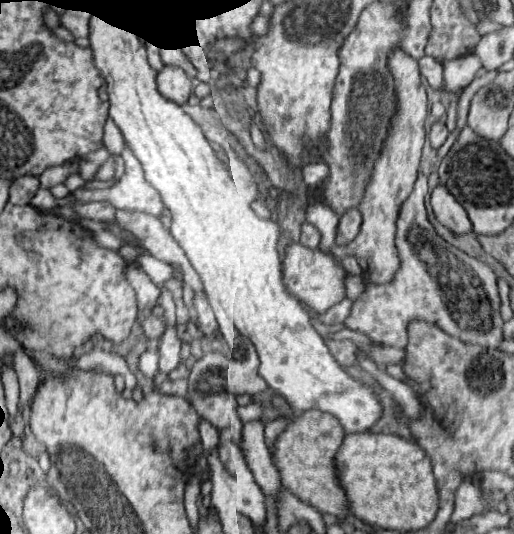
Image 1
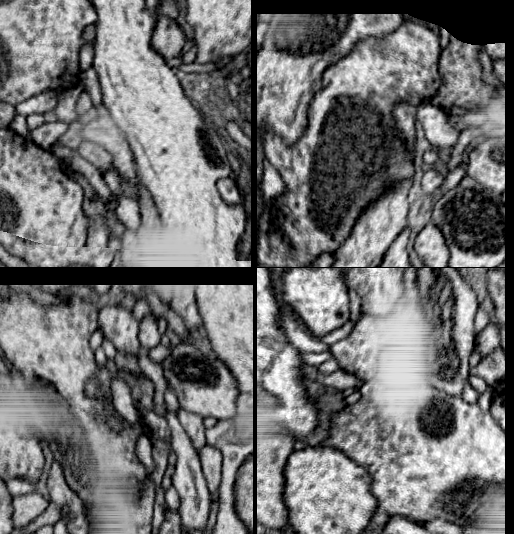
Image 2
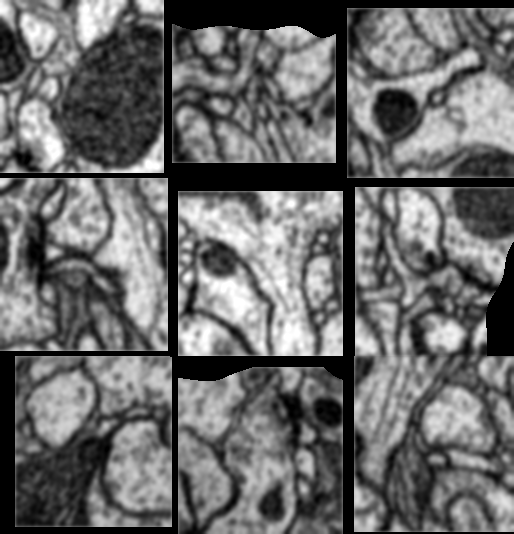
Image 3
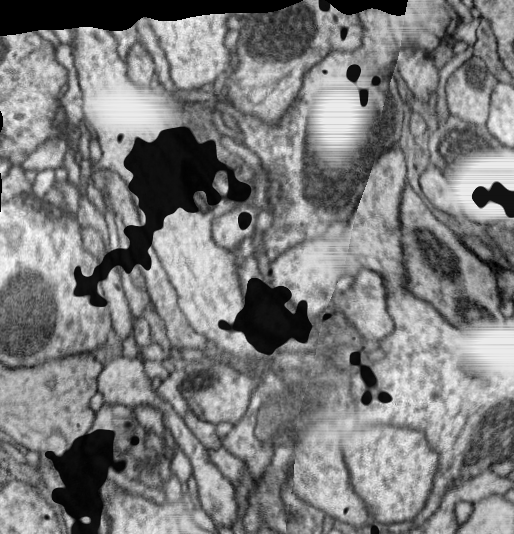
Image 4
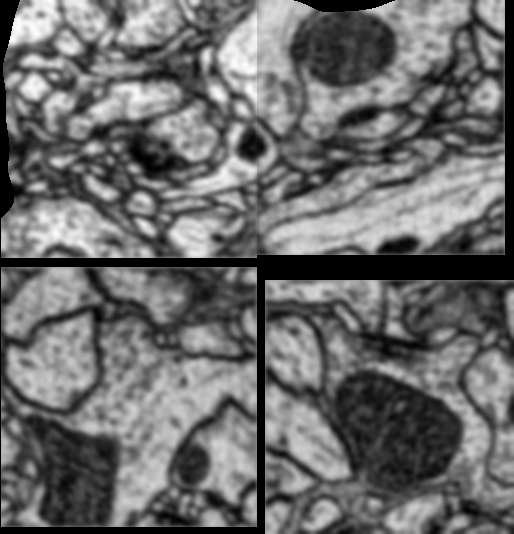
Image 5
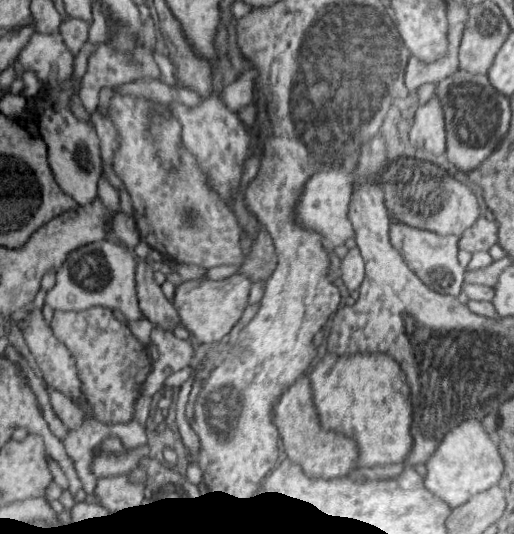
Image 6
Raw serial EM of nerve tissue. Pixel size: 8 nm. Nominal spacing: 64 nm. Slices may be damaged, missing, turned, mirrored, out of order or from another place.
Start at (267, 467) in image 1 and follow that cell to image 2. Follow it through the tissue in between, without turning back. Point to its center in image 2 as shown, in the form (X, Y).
(211, 460)

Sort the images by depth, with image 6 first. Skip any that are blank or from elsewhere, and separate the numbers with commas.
6, 3, 5, 4, 2, 1

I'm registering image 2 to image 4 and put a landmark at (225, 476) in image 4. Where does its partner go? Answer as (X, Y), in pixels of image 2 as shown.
(203, 467)

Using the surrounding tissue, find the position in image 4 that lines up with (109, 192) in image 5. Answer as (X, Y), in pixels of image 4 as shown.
(215, 486)

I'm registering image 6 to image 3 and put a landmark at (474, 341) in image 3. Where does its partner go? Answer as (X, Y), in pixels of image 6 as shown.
(4, 54)

